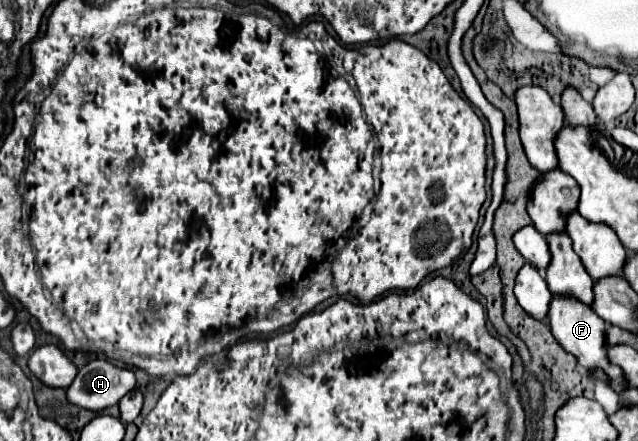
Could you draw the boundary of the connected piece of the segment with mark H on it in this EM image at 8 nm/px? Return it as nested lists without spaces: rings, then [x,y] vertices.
[[[95,358],[79,370],[77,378],[67,388],[67,398],[71,398],[75,406],[101,412],[117,404],[135,388],[135,384],[137,380],[133,370],[119,368],[103,358]]]

